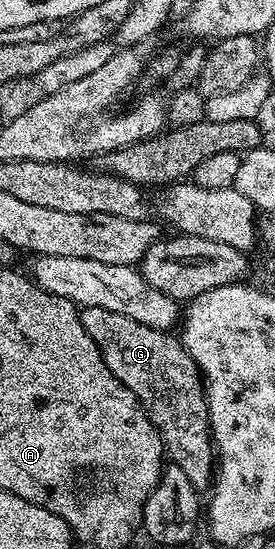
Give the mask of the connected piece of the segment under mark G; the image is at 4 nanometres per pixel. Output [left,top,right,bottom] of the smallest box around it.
[80,306,215,492]

